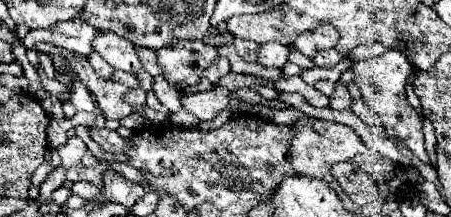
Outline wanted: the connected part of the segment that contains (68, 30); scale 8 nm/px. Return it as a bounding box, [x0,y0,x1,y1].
[23,17,97,57]

